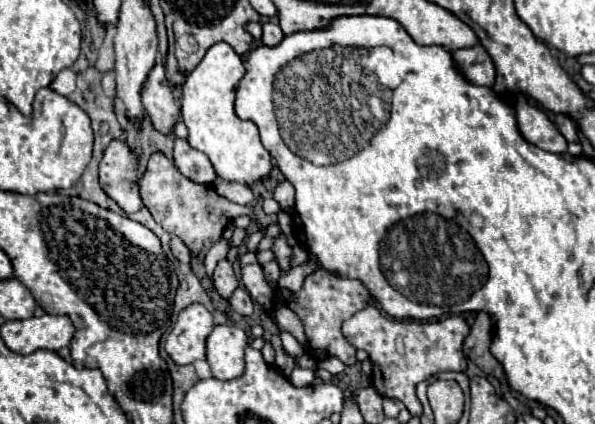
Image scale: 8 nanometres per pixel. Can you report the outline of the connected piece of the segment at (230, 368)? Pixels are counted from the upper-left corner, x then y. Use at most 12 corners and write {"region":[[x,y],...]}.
{"region":[[215,326],[207,362],[217,380],[245,372],[247,334]]}

